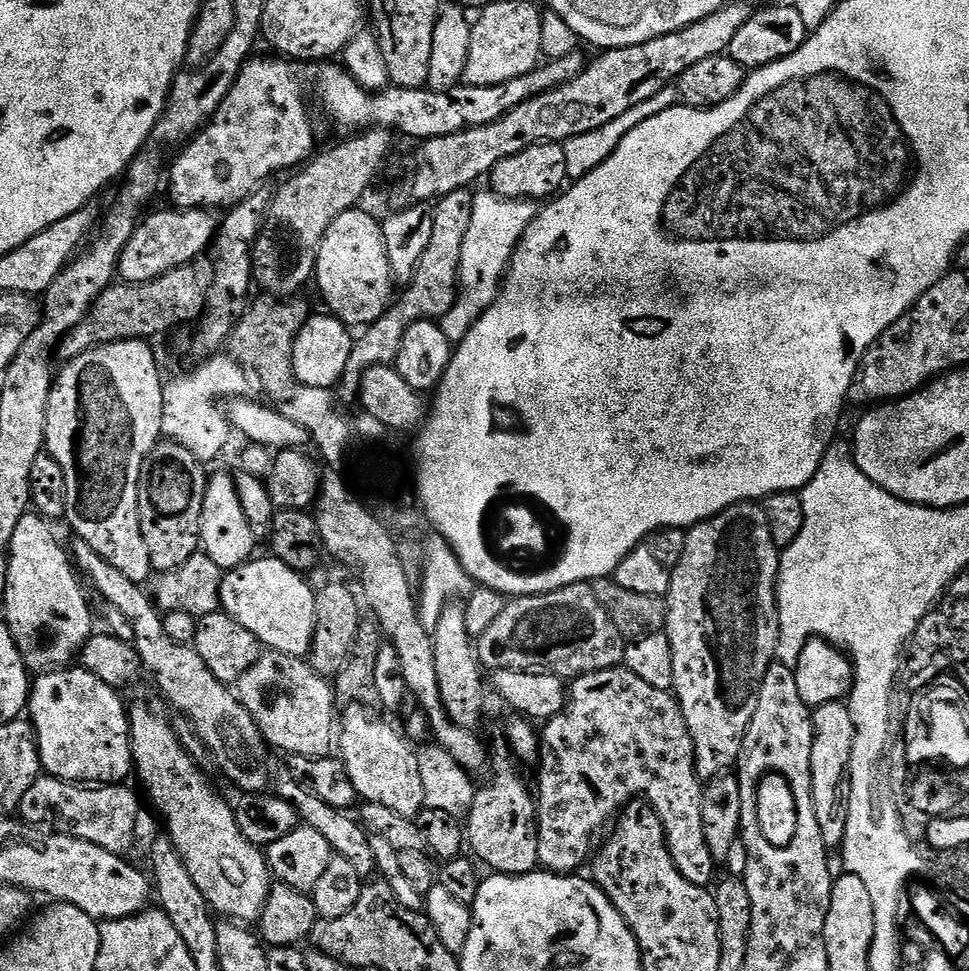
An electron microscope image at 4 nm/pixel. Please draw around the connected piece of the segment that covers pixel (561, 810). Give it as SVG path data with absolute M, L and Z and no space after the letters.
M623 666L598 670L571 681L563 712L547 721L543 728L542 744L547 751L548 748L552 751L552 769L541 776L540 792L538 788L541 869L561 874L579 873L580 867L584 863L585 867L601 847L602 836L596 832L607 826L608 819L610 824L630 801L643 798L660 815L668 835L668 849L683 876L700 888L708 888L717 879L718 865L710 854L710 846L706 846L706 830L702 830L702 781L696 775L694 742L672 692L649 686Z

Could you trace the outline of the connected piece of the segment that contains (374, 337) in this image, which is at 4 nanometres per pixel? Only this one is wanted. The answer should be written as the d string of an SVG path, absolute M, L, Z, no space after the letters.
M459 188L439 197L435 201L434 207L436 213L434 214L434 231L430 237L430 246L426 246L425 252L422 253L422 262L418 262L418 270L412 276L411 282L403 289L404 293L401 296L399 293L398 302L393 303L388 311L382 314L380 320L367 325L363 329L364 337L361 340L359 337L353 343L350 350L350 362L346 362L344 376L338 385L338 396L341 401L355 401L359 397L362 376L366 374L366 370L370 370L370 366L392 364L398 358L398 354L402 350L402 340L406 338L406 330L410 330L410 326L414 326L414 322L419 320L439 321L447 316L456 304L456 293L460 282L460 263L462 262L462 242L466 242L466 230L470 230L470 218L474 214L474 196L468 188Z

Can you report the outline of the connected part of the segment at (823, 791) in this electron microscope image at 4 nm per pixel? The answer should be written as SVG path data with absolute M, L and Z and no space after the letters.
M831 700L813 711L812 725L816 731L814 750L810 754L814 814L818 818L818 826L822 830L825 846L830 850L836 850L843 845L848 821L846 781L849 779L848 767L856 741L854 718L847 703Z

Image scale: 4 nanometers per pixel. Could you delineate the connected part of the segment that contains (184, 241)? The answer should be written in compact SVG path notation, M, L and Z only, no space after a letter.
M186 208L156 212L145 215L136 225L130 242L126 242L120 256L118 276L125 284L141 284L154 278L162 278L175 268L182 268L193 263L195 256L200 256L209 249L219 228L219 217L207 208Z

